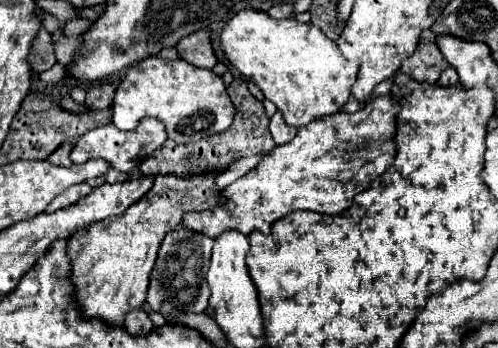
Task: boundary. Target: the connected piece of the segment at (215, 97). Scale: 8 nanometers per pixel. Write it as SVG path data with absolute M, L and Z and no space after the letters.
M149 57L129 67L113 99L113 125L131 131L143 117L157 117L167 127L167 137L177 145L217 135L233 123L235 107L225 91L223 79L209 69L193 67L183 59L167 61Z

